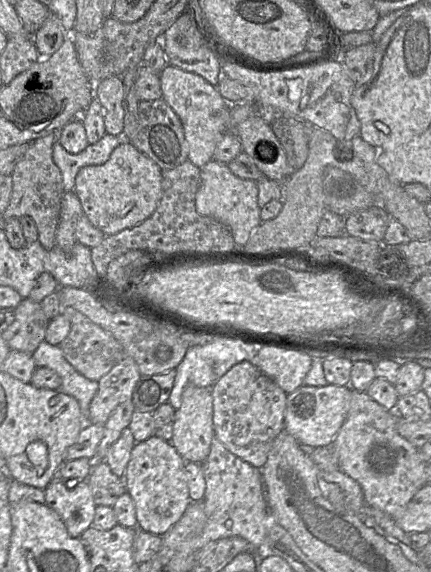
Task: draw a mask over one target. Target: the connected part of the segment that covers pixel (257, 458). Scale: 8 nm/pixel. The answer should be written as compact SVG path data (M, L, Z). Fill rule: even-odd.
M250 361L234 365L210 389L215 437L225 448L260 470L275 438L284 430L287 394Z

